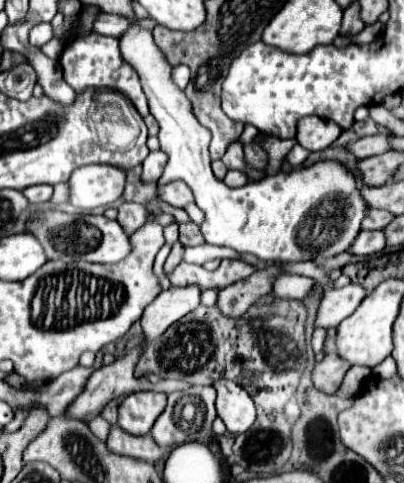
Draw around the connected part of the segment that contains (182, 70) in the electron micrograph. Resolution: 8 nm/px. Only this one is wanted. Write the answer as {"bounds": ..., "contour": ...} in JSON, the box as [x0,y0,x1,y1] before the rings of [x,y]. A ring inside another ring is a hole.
{"bounds":[173,66,189,90],"contour":[[[175,66],[175,70],[173,70],[173,80],[175,80],[175,84],[183,90],[183,88],[187,86],[187,82],[189,82],[189,68],[187,68],[187,66]]]}

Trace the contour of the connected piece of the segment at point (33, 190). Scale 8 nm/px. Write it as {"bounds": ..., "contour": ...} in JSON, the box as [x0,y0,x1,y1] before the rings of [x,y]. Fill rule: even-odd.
{"bounds":[23,186,53,204],"contour":[[[29,186],[23,190],[23,196],[33,204],[51,200],[51,194],[53,194],[53,186]]]}

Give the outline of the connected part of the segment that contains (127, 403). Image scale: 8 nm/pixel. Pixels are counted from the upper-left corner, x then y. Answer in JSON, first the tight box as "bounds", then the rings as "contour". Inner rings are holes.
{"bounds":[117,390,167,436],"contour":[[[153,390],[133,392],[121,402],[117,424],[125,432],[131,432],[135,436],[149,434],[153,422],[163,412],[165,404],[167,404],[165,392],[153,392]]]}

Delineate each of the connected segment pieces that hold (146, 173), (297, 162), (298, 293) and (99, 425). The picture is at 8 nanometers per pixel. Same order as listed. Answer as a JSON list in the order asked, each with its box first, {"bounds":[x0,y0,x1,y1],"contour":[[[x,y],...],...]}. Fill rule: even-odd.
[{"bounds":[141,150,167,182],"contour":[[[157,150],[157,152],[151,152],[145,160],[143,160],[143,174],[141,174],[141,182],[157,182],[163,174],[163,168],[165,168],[165,162],[167,162],[167,156]]]},{"bounds":[287,144,309,168],"contour":[[[295,144],[293,148],[291,148],[291,152],[287,154],[287,162],[291,162],[291,166],[293,168],[299,168],[303,162],[305,162],[305,158],[309,156],[309,150],[305,150],[303,146],[299,146],[299,144]]]},{"bounds":[273,274,313,302],"contour":[[[277,274],[275,282],[273,282],[273,290],[277,296],[293,298],[299,302],[309,294],[311,288],[313,288],[311,278],[303,278],[303,276],[295,276],[295,274]]]},{"bounds":[89,416,111,440],"contour":[[[97,416],[95,420],[89,422],[89,428],[91,428],[91,432],[93,432],[99,440],[107,440],[111,426],[109,426],[107,420],[103,420],[103,416]]]}]

